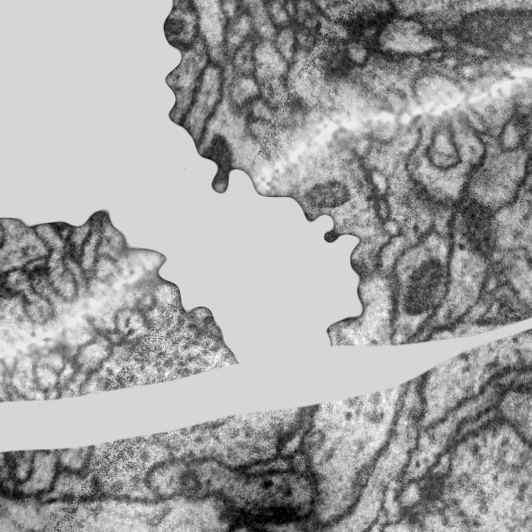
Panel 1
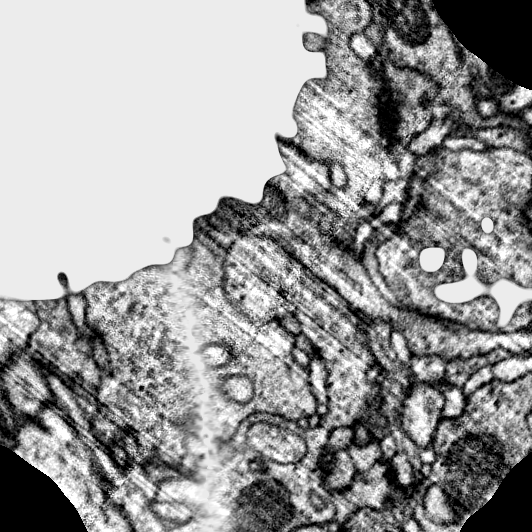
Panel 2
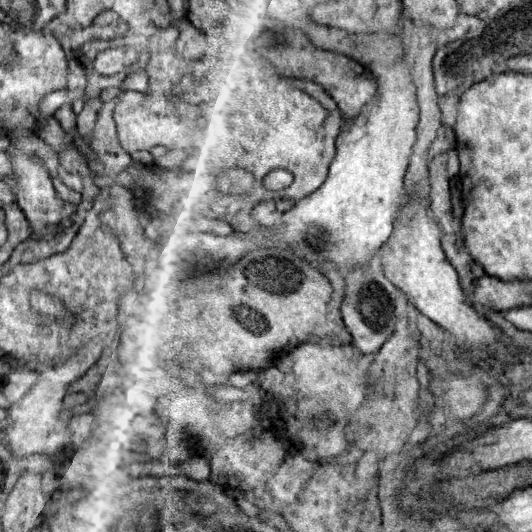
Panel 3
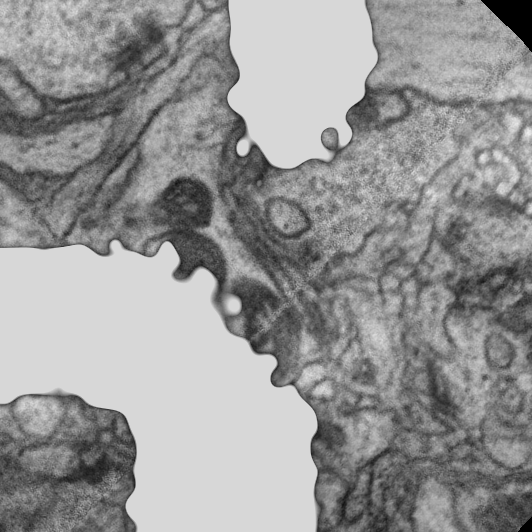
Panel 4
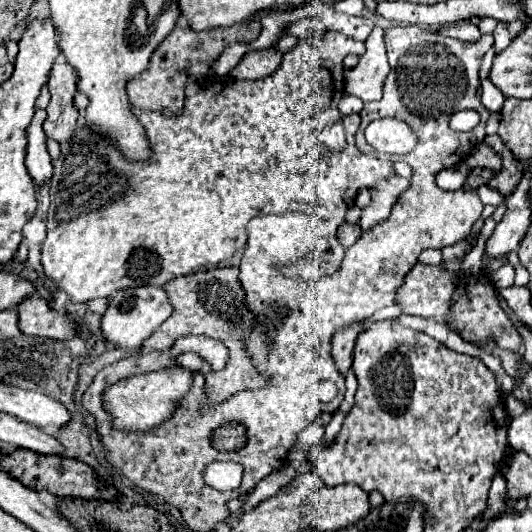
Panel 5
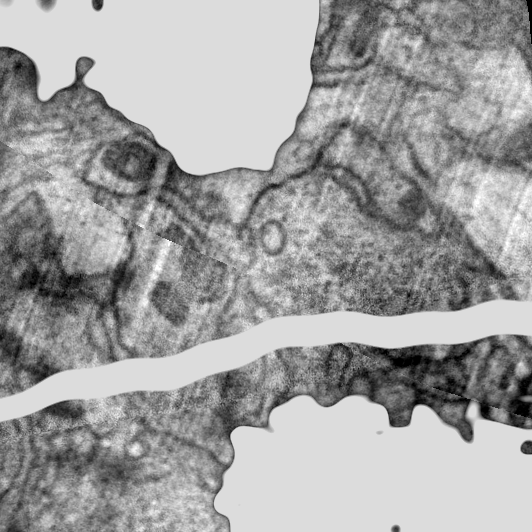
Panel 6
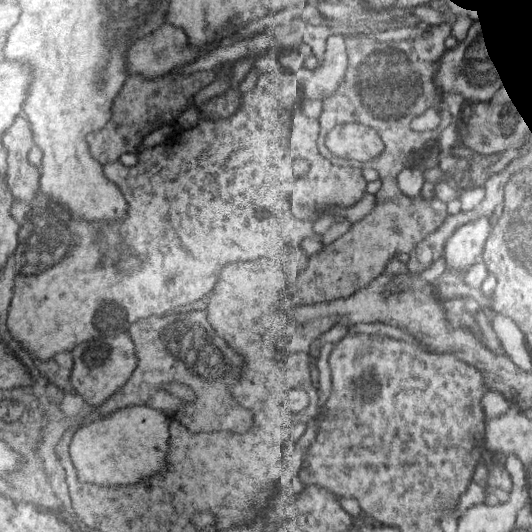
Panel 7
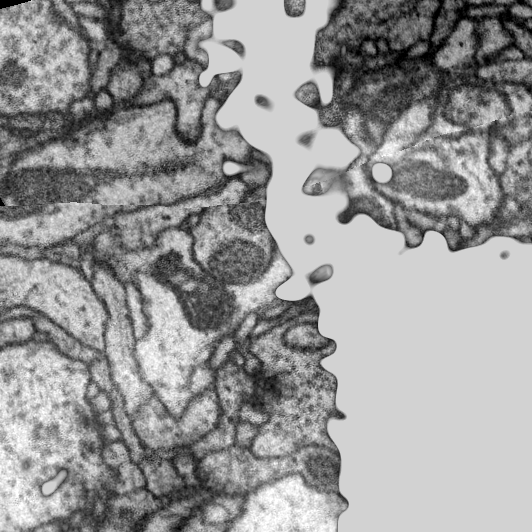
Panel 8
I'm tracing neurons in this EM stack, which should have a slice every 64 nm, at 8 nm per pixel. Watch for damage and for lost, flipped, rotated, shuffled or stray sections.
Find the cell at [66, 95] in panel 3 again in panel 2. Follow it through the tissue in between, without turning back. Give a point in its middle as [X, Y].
[363, 458]

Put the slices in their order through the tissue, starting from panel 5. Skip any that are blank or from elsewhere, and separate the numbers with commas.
5, 7, 2, 6, 3, 1, 4, 8

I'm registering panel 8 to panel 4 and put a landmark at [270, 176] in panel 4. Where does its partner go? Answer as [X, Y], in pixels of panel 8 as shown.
[270, 368]

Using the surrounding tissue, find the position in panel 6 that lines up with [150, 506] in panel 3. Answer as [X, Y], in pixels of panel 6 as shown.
[4, 454]

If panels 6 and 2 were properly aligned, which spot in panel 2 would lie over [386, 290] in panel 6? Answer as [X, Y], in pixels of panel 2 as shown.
[167, 392]

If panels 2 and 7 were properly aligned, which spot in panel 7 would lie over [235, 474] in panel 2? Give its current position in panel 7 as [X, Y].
[346, 96]

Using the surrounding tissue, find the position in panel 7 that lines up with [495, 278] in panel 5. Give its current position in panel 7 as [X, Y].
[462, 279]

